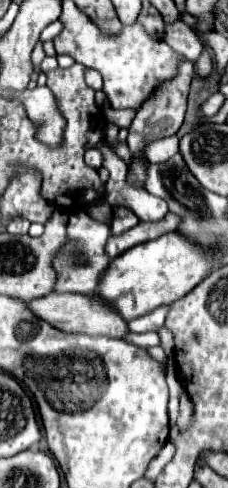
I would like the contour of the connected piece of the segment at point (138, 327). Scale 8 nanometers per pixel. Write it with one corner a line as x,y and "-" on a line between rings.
158,307
154,309
154,313
148,313
148,315
142,315
140,319
134,319
134,321
128,321
128,327
130,331
134,333
146,333
146,331
156,331
160,325
164,325
164,313
168,313
168,307

